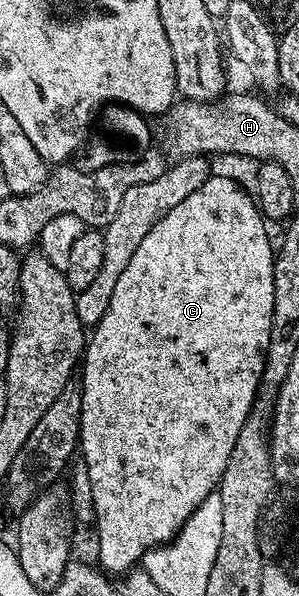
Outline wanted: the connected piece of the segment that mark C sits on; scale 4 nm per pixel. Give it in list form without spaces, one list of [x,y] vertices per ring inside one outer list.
[[[208,175],[207,181],[193,190],[193,194],[185,198],[185,202],[173,206],[173,210],[169,210],[169,214],[157,221],[149,234],[145,234],[141,246],[137,246],[133,258],[129,258],[129,266],[125,266],[121,279],[117,281],[113,298],[109,298],[109,310],[105,310],[105,318],[94,325],[92,332],[95,333],[92,336],[90,333],[86,341],[81,357],[83,397],[79,415],[79,448],[82,463],[87,465],[89,474],[93,525],[99,531],[98,563],[108,573],[126,573],[142,561],[146,552],[168,543],[173,533],[182,528],[183,523],[191,517],[191,512],[197,510],[197,506],[201,506],[201,502],[205,502],[205,498],[209,498],[209,494],[218,489],[221,474],[225,474],[229,454],[233,454],[233,446],[237,446],[237,434],[241,434],[241,426],[245,426],[245,418],[249,414],[251,403],[255,401],[259,381],[263,379],[263,362],[271,337],[276,249],[273,244],[271,248],[267,227],[268,221],[259,211],[259,206],[248,189],[246,192],[237,181],[230,180],[227,176]]]

